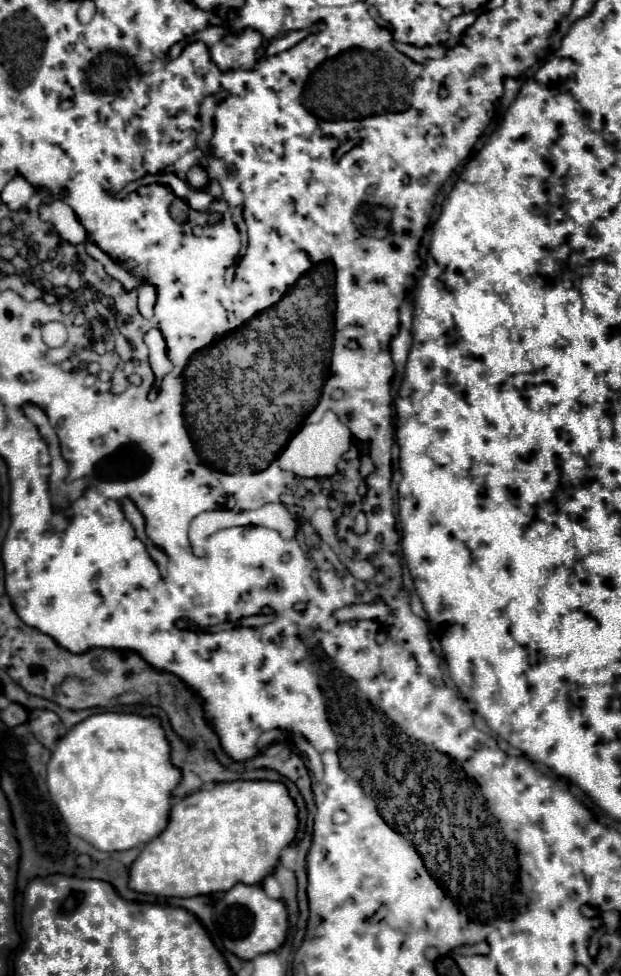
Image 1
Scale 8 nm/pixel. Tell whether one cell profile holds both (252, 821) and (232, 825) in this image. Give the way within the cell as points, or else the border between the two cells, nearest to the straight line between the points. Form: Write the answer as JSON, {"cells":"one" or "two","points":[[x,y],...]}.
{"cells":"one","points":[[242,828]]}

